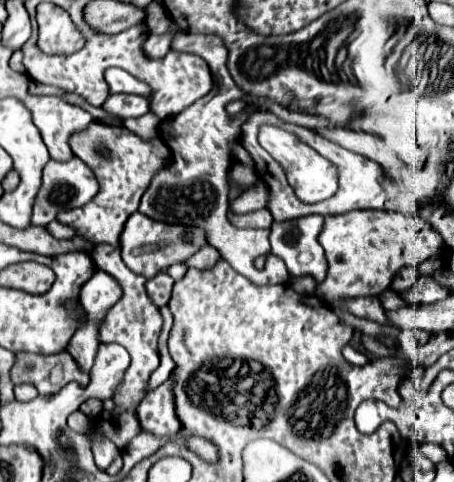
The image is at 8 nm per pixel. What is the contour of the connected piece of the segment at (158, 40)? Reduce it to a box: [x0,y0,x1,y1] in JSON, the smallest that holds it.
[145,34,171,58]

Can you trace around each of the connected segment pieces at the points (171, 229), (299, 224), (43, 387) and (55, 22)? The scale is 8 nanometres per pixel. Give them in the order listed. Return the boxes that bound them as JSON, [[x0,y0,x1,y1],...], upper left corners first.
[[121,212,207,280],[269,216,327,284],[11,350,87,394],[37,6,83,54]]

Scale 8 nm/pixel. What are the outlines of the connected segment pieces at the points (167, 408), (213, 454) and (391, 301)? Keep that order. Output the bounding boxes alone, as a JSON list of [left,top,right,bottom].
[[137,378,181,438],[187,436,217,462],[379,290,405,310]]

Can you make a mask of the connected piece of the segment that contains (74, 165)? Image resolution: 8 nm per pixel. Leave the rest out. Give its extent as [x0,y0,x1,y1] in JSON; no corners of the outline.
[31,156,97,226]

